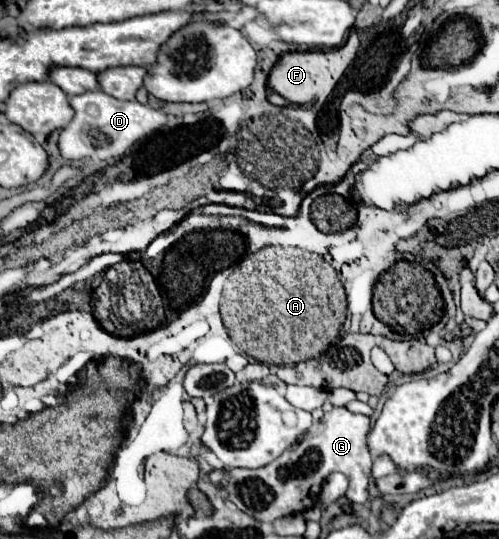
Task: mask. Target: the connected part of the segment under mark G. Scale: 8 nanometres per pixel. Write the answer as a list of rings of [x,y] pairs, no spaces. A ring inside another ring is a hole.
[[[331,409],[323,415],[319,423],[313,423],[309,431],[299,439],[297,445],[287,449],[281,457],[261,469],[233,469],[229,473],[213,471],[209,479],[213,483],[221,483],[223,477],[229,479],[227,493],[229,499],[247,515],[261,523],[273,523],[275,519],[303,513],[305,509],[313,507],[319,499],[319,491],[323,481],[335,469],[347,475],[351,483],[351,503],[365,503],[369,493],[369,477],[371,477],[371,463],[373,457],[367,449],[367,435],[369,435],[369,417],[351,413],[349,409]]]

